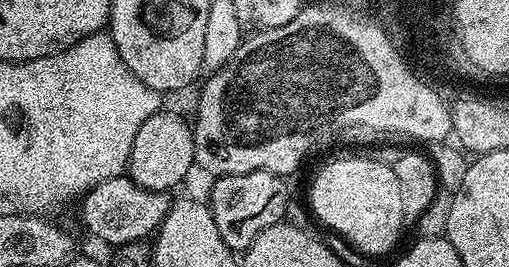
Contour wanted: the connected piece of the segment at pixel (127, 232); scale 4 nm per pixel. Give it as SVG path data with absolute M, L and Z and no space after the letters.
M121 175L100 181L84 194L79 202L80 217L92 236L111 247L119 247L149 238L165 219L171 202L167 194L138 187L131 177Z

